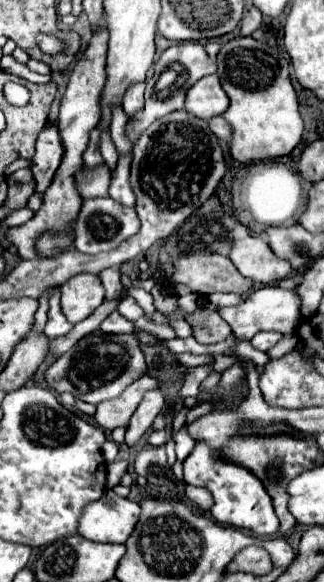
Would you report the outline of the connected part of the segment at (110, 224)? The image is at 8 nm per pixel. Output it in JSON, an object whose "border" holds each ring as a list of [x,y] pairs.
{"border":[[[93,198],[93,200],[85,200],[81,206],[79,218],[75,222],[73,246],[83,254],[109,252],[117,248],[123,240],[135,236],[137,232],[139,232],[139,218],[135,208],[121,206],[119,202],[113,202],[111,198]]]}

